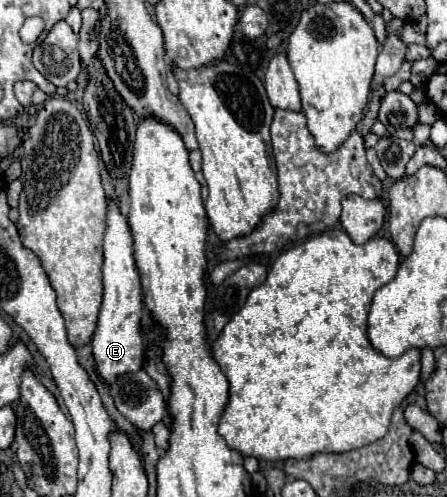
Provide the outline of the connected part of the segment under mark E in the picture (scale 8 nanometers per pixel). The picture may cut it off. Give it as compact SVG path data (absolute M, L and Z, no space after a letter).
M109 201L107 209L107 231L103 245L103 305L99 313L99 323L93 335L93 357L97 363L99 377L109 383L121 373L137 371L143 367L143 341L137 333L137 325L143 315L143 289L141 277L133 259L133 233L127 223L127 217L121 213L117 201Z

